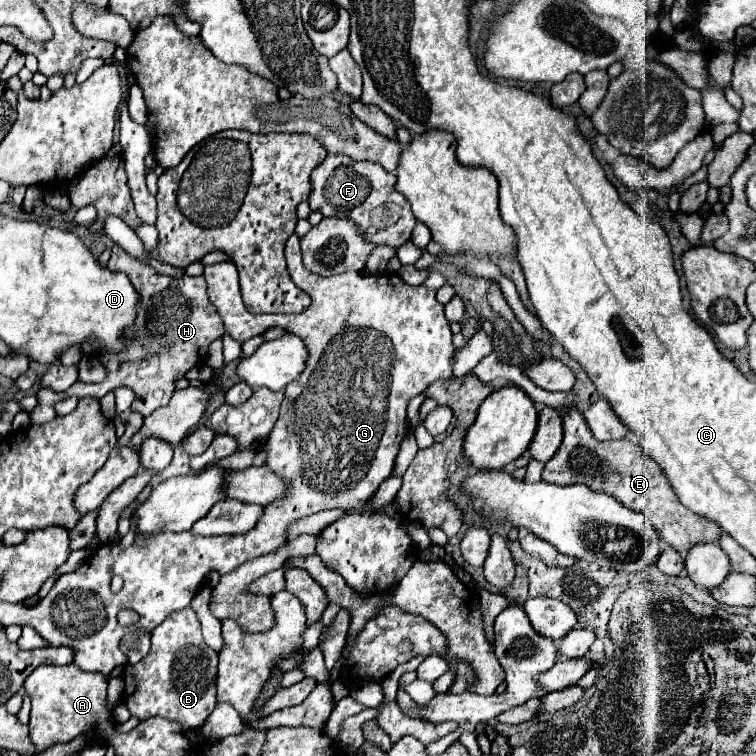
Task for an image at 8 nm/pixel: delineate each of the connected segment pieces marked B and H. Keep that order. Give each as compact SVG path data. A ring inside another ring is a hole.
M188 606L156 626L150 652L138 664L124 668L124 702L130 714L140 720L162 716L180 722L184 728L198 728L216 706L216 666L218 654L204 642L200 622Z
M118 244L112 248L108 268L112 272L120 270L128 274L130 282L134 284L134 288L142 298L136 324L130 330L130 336L134 340L128 344L126 350L122 350L116 356L102 354L96 346L92 346L92 350L100 356L100 362L108 368L108 376L104 382L100 384L76 382L64 392L64 396L48 388L38 390L36 394L38 406L32 410L32 424L48 422L50 414L54 414L54 404L68 396L102 398L104 394L112 392L118 386L128 386L134 390L136 400L132 402L132 410L140 412L146 418L154 410L170 402L176 390L176 380L180 380L190 368L202 362L206 358L210 342L214 342L224 334L222 320L206 296L206 280L202 276L188 276L188 274L184 274L182 278L160 276L150 266L130 258Z

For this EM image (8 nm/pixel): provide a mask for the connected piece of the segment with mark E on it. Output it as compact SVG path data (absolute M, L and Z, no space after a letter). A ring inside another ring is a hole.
M574 406L564 412L562 426L564 426L564 438L562 438L560 450L544 466L544 472L542 472L544 482L564 484L564 486L586 484L594 492L610 494L626 508L632 508L644 514L646 520L660 532L662 540L670 544L674 550L678 550L682 556L686 556L688 550L696 544L718 542L720 528L714 522L682 506L680 500L676 498L676 492L672 490L672 484L668 482L668 478L664 478L664 470L660 470L660 466L656 466L652 458L646 458L640 446L632 448L630 438L598 442L588 430L584 416Z

